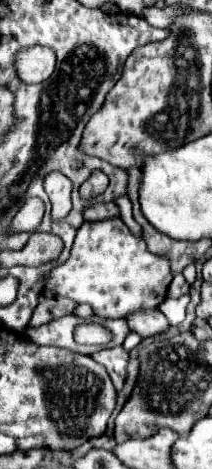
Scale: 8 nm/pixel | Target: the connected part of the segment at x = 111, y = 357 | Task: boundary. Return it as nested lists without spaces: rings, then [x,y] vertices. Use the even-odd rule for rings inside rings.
[[[118,346],[118,348],[106,348],[106,350],[100,350],[100,352],[94,352],[90,356],[108,370],[114,388],[120,390],[122,382],[124,382],[124,376],[126,376],[128,352],[122,346]]]

